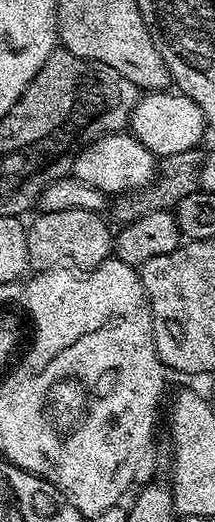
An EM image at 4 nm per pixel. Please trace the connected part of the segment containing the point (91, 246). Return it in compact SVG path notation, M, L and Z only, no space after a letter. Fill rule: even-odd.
M67 209L63 213L41 213L38 219L28 224L27 253L29 254L29 267L34 272L53 271L57 267L68 267L78 271L91 271L106 259L110 258L111 248L115 238L114 232L109 232L109 227L95 211L83 209Z

